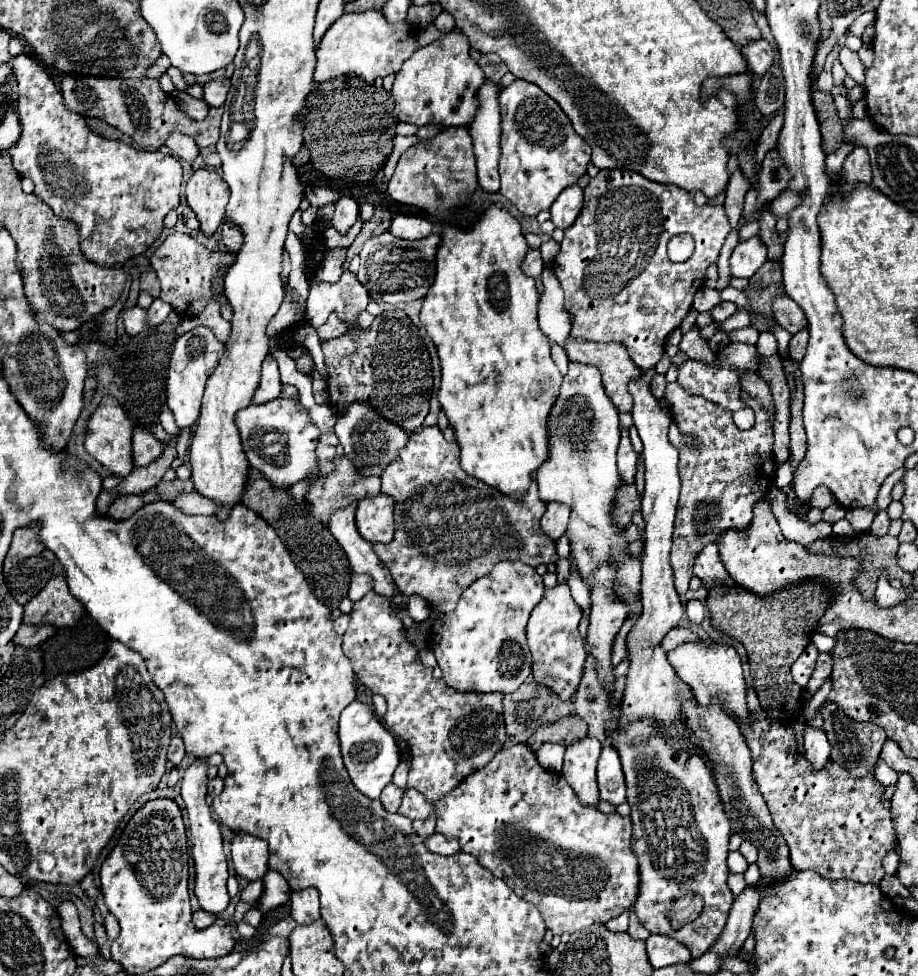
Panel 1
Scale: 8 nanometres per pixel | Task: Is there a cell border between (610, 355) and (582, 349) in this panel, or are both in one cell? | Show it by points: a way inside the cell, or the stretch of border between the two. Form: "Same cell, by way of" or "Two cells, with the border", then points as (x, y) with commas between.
Same cell, by way of (596, 354)

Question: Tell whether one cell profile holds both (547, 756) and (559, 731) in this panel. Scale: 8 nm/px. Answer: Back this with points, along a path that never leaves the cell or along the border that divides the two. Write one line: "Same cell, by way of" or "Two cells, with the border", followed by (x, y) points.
Two cells, with the border (535, 752), (542, 744), (545, 743), (556, 743), (561, 744), (563, 747), (566, 747)

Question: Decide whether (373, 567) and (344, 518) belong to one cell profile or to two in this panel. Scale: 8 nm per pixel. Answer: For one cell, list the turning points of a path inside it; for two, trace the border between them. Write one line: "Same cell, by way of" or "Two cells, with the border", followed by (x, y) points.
Same cell, by way of (365, 565), (342, 533)

